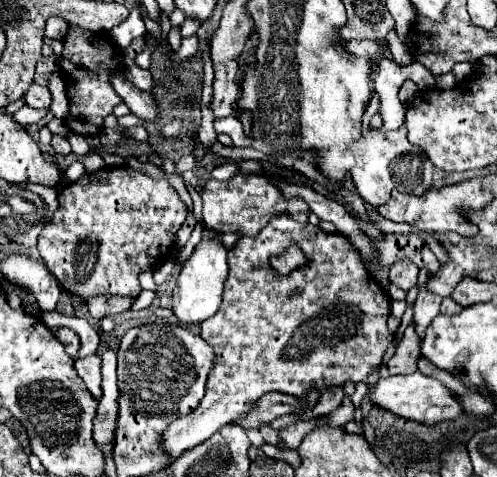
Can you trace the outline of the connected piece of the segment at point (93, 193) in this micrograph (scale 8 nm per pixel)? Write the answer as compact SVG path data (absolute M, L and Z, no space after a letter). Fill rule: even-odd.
M128 165L104 167L104 169L96 171L96 173L84 173L78 181L68 183L66 187L62 187L58 191L58 201L60 201L60 207L56 209L52 221L42 229L42 233L38 237L38 251L40 251L40 257L46 263L46 267L52 271L52 275L62 285L62 289L66 289L68 293L72 293L76 297L82 297L82 299L88 299L92 295L126 295L126 297L136 299L140 295L140 291L142 291L138 275L142 271L154 271L158 265L162 265L170 257L170 253L172 253L172 249L176 245L176 231L186 221L186 205L180 201L178 193L174 191L174 187L170 187L170 183L164 177L150 177L150 175L146 175L142 171L136 171L136 169L128 167Z

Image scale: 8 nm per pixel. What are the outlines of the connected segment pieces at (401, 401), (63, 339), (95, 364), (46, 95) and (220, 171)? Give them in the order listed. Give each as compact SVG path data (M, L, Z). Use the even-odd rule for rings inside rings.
M420 371L410 373L410 375L392 375L392 377L380 377L374 385L368 385L366 395L370 397L372 405L390 411L402 419L410 419L410 421L418 421L424 425L436 425L440 421L446 419L454 419L462 413L460 403L456 401L456 397L436 379L422 375Z
M56 329L54 335L56 335L56 339L64 345L66 353L68 353L70 357L74 357L74 355L78 353L78 349L80 349L80 337L78 337L74 331L70 331L70 329Z
M98 353L76 361L76 373L84 381L86 389L90 391L90 395L94 399L100 399L100 393L102 393L102 389L100 389L100 381L102 381L102 377L100 377L100 363L102 361L100 361Z
M36 83L30 85L30 89L26 91L26 95L22 97L26 101L28 107L32 109L40 109L40 111L48 111L50 107L50 91L46 87L40 87Z
M230 161L230 163L226 163L226 165L214 167L210 175L212 175L214 179L218 179L218 181L226 181L228 177L234 177L236 173L238 173L238 167L236 167L236 163L232 163L232 161Z

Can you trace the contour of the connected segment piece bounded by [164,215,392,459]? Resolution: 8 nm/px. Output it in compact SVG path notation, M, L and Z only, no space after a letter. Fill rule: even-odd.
M278 215L272 217L256 237L244 235L238 239L238 243L228 251L228 267L230 271L224 283L222 305L216 315L200 323L202 339L216 351L214 369L206 383L206 395L196 411L178 417L164 431L164 453L172 459L178 459L184 451L204 443L232 419L248 413L252 403L264 393L278 391L294 397L308 397L310 389L324 393L346 381L366 381L370 371L382 363L392 341L392 333L386 327L390 297L362 265L358 253L344 235L324 233L320 227L310 223L300 225L288 215ZM290 243L296 243L306 253L310 265L306 269L296 269L290 275L280 275L268 265L268 261L272 255L280 255Z

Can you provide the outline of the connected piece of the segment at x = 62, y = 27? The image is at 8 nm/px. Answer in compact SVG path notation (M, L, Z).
M50 17L50 19L46 21L46 37L64 41L66 33L68 33L68 23L62 21L60 17Z

